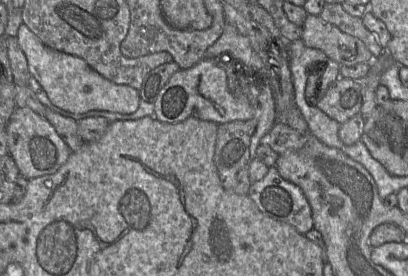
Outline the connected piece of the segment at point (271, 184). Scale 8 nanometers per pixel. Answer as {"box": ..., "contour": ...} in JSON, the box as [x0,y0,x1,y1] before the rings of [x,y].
{"box":[247,167,314,234],"contour":[[[269,167],[263,179],[252,183],[247,195],[264,215],[293,226],[300,234],[314,227],[312,209],[303,191],[283,179],[276,167]]]}

